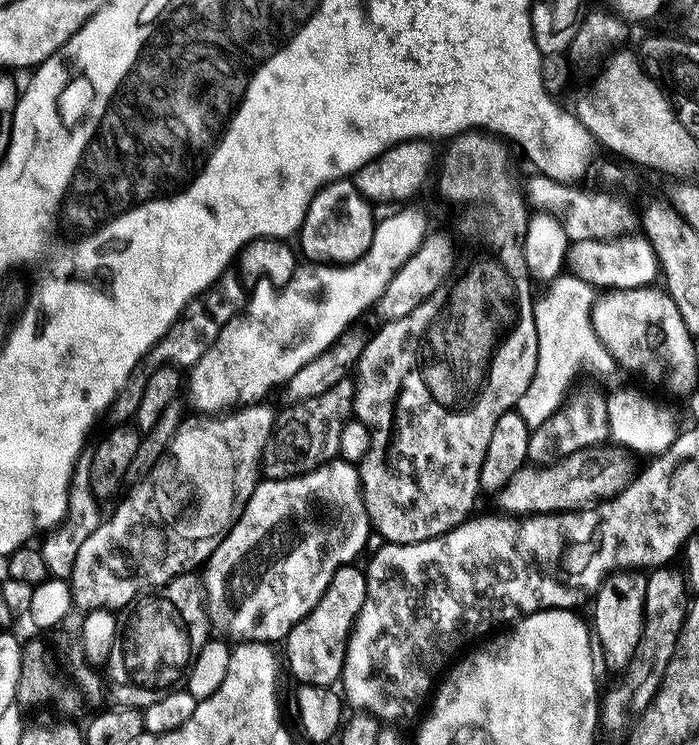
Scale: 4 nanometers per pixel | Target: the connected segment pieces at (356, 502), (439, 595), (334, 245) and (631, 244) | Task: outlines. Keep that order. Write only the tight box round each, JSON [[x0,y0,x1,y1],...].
[[202,462,368,642],[342,511,617,722],[299,179,377,266],[566,234,658,290]]

